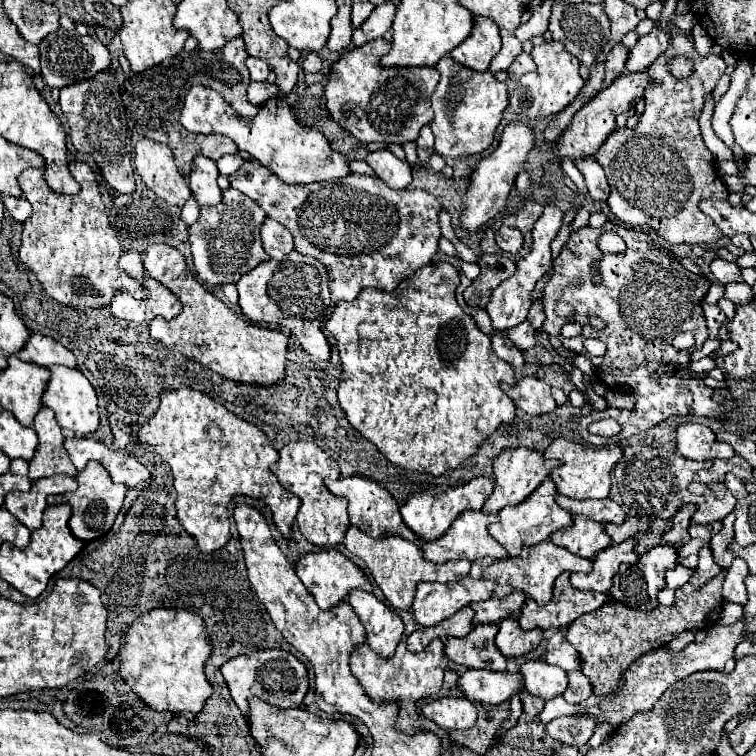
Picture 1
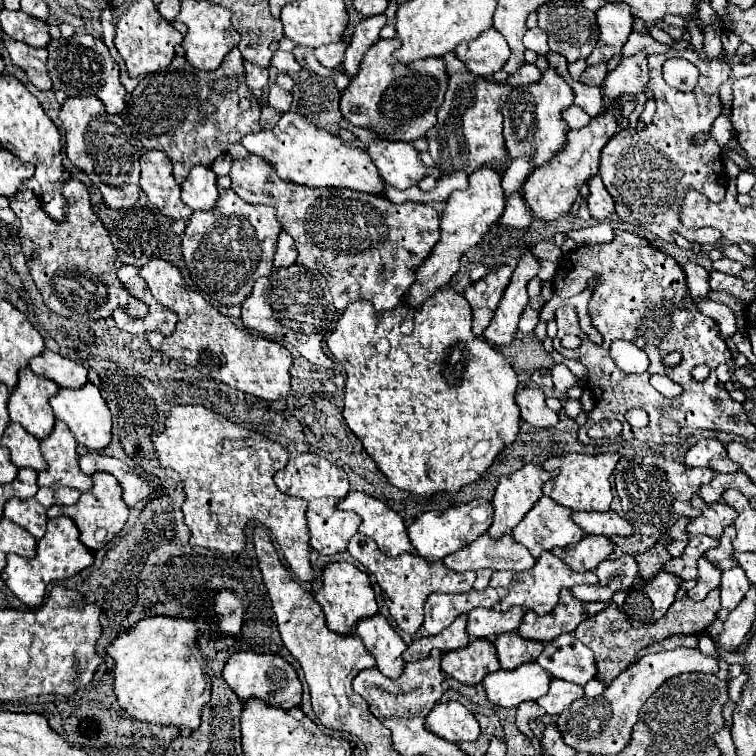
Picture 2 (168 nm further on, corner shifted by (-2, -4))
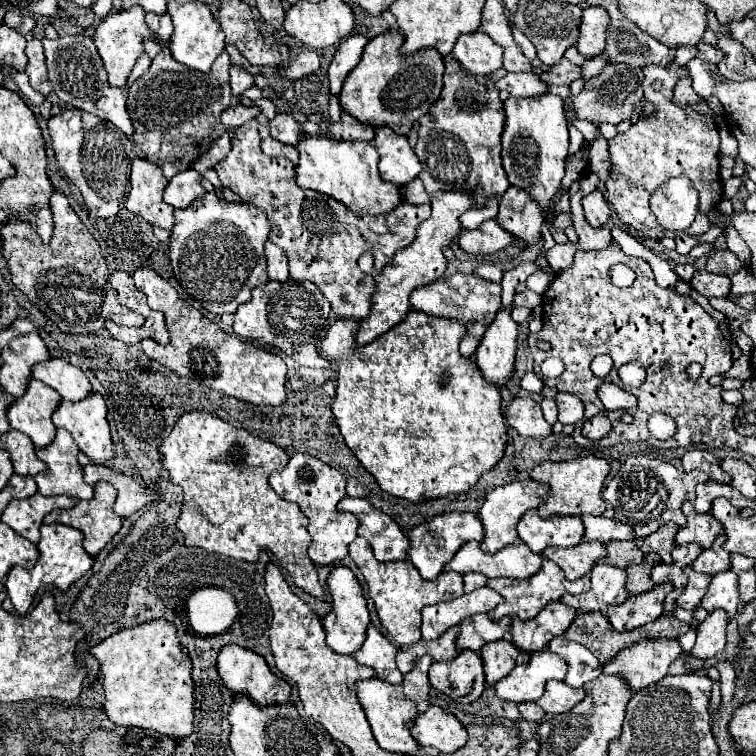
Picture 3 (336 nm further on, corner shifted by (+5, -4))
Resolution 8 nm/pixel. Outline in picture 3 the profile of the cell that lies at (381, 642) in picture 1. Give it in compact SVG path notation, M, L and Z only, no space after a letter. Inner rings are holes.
M369 626L363 648L355 654L355 660L361 666L373 668L379 680L385 680L389 684L401 684L403 674L397 670L395 654L397 646L391 640L387 640L375 626Z

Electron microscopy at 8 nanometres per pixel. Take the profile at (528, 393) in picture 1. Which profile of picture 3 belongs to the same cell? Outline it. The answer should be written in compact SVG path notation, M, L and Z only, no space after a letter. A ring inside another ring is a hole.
M513 398L505 406L507 424L523 437L545 438L551 434L551 424L543 418L541 406L531 398Z

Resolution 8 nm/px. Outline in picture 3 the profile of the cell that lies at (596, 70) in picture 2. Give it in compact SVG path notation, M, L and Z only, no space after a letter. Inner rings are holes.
M563 58L559 64L549 68L547 72L539 74L539 80L543 80L545 84L571 84L577 78L581 78L581 68L571 64L567 58Z

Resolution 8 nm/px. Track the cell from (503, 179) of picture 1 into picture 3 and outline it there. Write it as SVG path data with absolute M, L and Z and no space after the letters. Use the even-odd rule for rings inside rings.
M431 192L431 208L433 214L419 226L417 238L407 248L395 252L393 260L383 266L375 278L375 294L371 296L371 314L359 322L359 330L355 334L355 342L365 346L385 334L389 328L399 324L409 314L409 296L417 286L433 282L443 276L447 268L447 260L443 256L443 248L451 246L461 232L459 216L471 208L471 200L463 192Z

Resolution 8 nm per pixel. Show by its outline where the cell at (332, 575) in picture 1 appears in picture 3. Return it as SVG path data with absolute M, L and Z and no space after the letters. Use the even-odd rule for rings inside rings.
M345 566L333 568L333 572L327 578L327 586L333 596L333 610L323 620L323 628L327 632L327 646L337 654L353 656L361 648L361 644L365 640L365 630L371 624L363 590L361 590L355 574Z

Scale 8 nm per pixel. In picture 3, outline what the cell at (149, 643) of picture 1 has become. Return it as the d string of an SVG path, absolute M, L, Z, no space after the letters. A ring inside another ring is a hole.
M155 620L155 624L117 632L93 646L91 654L101 664L103 690L107 688L103 710L113 724L155 730L171 738L185 738L193 732L191 660L181 652L173 624Z

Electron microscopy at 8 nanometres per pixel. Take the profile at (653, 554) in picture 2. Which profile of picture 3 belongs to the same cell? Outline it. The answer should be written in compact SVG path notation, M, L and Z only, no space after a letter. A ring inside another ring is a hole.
M647 554L643 558L643 562L639 566L631 566L627 568L627 594L629 596L637 596L637 594L645 594L649 592L655 584L651 582L651 570L653 566L657 566L661 560L655 554Z

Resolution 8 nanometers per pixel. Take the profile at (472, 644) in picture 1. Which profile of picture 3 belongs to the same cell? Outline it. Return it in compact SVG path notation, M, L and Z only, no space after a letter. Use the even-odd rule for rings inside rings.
M461 652L451 662L433 662L429 668L429 682L435 690L459 704L471 704L485 690L481 656L477 652Z

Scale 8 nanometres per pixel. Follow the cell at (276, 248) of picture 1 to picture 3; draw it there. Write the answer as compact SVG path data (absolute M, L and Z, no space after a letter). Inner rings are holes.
M267 242L265 244L265 256L267 256L267 274L269 274L269 280L285 282L289 278L287 254L279 246Z

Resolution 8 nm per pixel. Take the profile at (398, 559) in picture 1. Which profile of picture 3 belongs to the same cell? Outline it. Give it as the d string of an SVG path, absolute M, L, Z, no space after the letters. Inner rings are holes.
M357 536L355 542L351 542L349 556L357 564L361 574L365 576L369 596L375 602L377 616L387 632L387 638L395 644L409 646L409 644L421 640L421 610L425 606L453 600L463 594L463 580L459 574L441 572L435 580L423 580L419 576L417 568L409 560L405 560L405 562L377 562L373 558L371 546L361 536Z

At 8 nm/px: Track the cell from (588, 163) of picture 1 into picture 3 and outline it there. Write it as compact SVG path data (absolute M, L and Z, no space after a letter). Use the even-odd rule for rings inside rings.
M599 190L583 196L583 210L585 210L585 218L593 228L603 226L605 222L609 222L611 218L611 210L607 200L603 198L603 194Z

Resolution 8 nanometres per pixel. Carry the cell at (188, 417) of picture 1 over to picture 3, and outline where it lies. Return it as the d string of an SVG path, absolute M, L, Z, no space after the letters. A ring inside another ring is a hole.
M185 412L175 422L171 434L163 440L159 452L163 456L163 466L171 474L171 480L185 492L181 518L177 520L177 528L185 532L185 544L195 544L197 548L203 548L207 552L227 554L229 558L245 562L257 562L259 552L267 548L273 556L277 556L281 566L289 570L295 586L315 596L317 600L325 600L323 588L315 574L315 566L307 556L307 546L311 544L307 518L303 516L299 506L285 502L269 486L269 474L289 462L289 456L285 456L285 452L277 444L253 436L243 428L235 428L211 412Z

